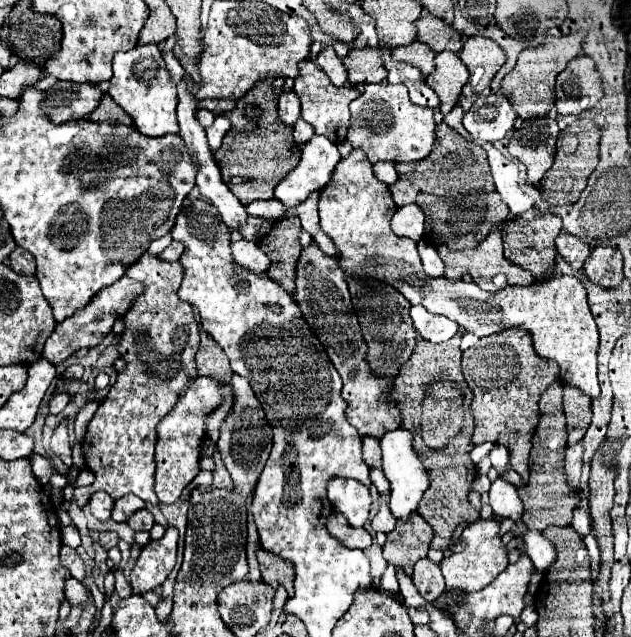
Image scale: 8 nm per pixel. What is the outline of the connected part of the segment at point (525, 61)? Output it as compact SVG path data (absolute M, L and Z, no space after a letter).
M585 31L571 33L565 37L545 37L549 41L525 49L519 53L515 69L503 79L501 89L509 97L513 109L521 119L531 119L531 117L541 117L547 115L549 109L555 103L555 77L567 67L567 63L581 53L581 41L585 39Z

